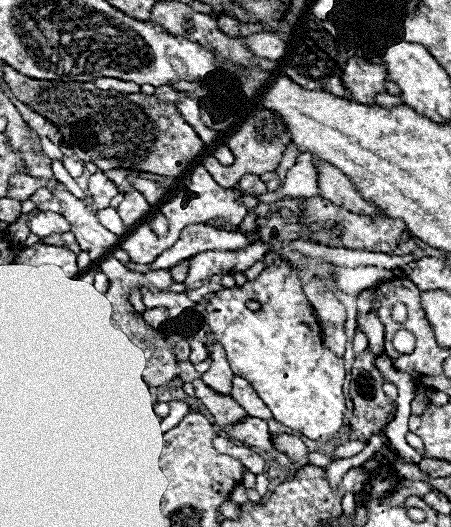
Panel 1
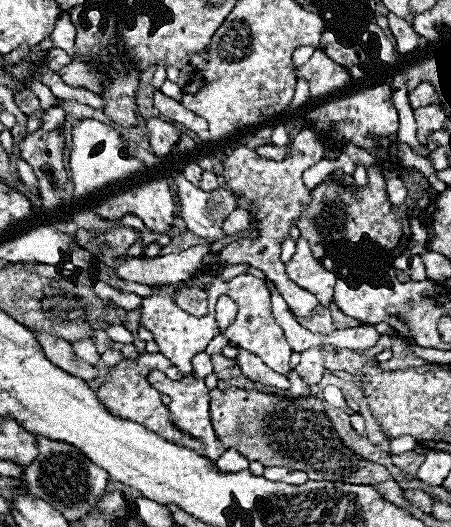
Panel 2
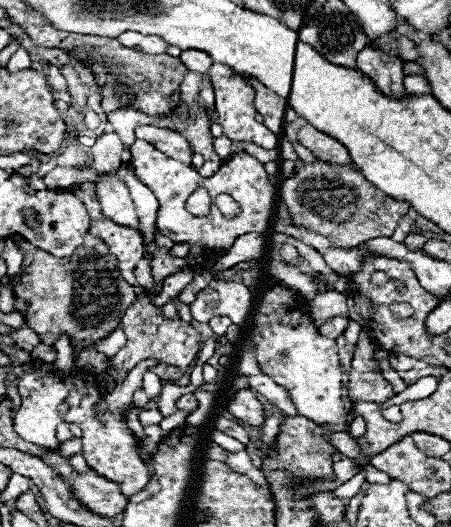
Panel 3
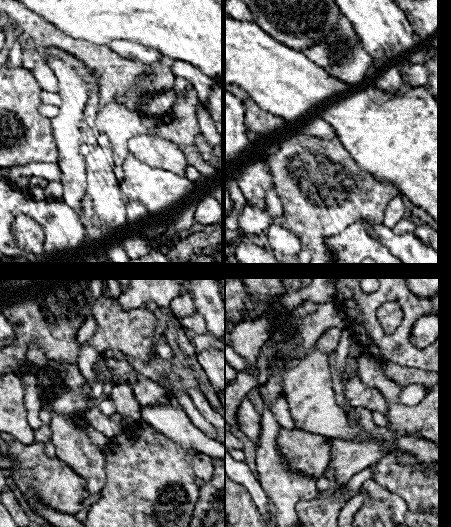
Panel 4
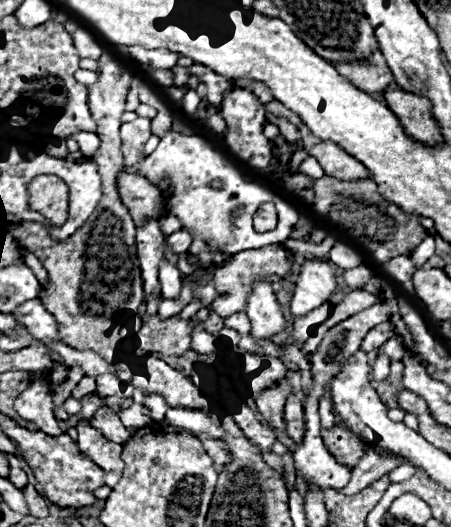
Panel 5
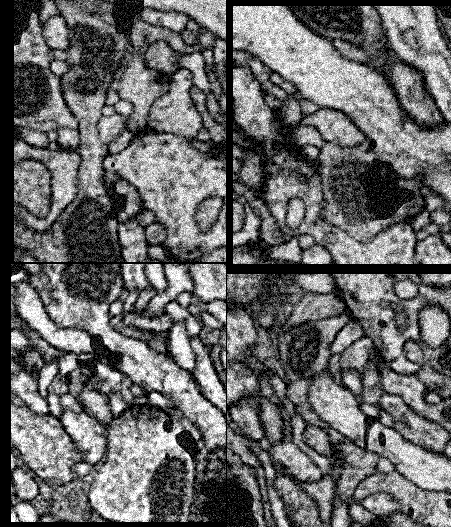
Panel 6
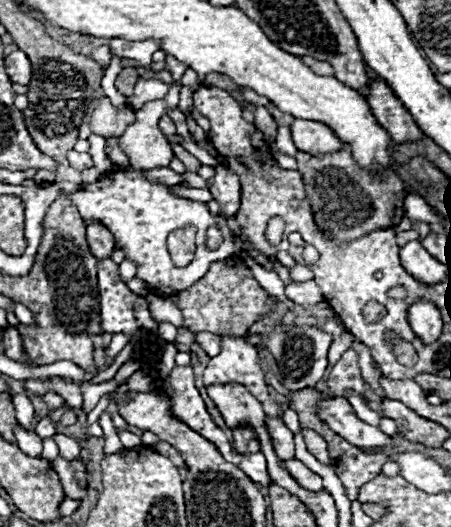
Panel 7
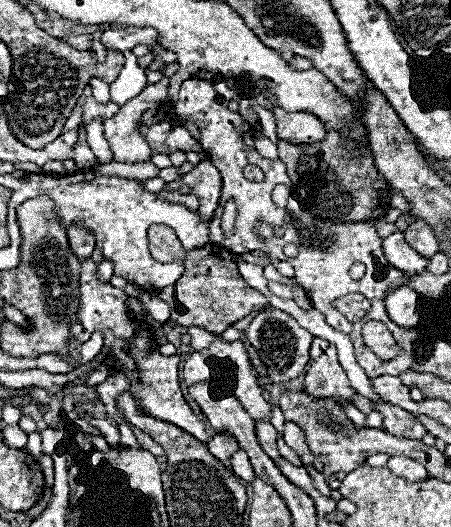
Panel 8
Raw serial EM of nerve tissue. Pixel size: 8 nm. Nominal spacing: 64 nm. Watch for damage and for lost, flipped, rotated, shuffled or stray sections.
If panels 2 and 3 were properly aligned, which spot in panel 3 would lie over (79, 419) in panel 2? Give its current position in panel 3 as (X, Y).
(321, 91)

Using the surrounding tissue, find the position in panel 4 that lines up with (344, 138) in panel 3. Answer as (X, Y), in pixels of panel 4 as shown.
(331, 120)

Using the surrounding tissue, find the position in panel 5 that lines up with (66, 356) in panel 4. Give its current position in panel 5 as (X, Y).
(100, 352)

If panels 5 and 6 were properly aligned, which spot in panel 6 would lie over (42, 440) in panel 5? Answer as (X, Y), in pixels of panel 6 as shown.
(29, 418)

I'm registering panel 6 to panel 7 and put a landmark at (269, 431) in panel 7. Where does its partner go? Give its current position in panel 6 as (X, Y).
(270, 419)

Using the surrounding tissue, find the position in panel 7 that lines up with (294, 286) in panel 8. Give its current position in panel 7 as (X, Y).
(310, 292)

